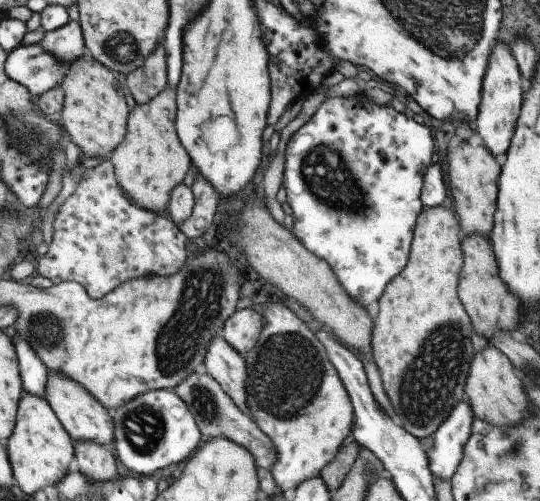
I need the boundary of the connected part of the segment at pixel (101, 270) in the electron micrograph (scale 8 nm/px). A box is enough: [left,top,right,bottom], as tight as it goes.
[35,160,187,299]

